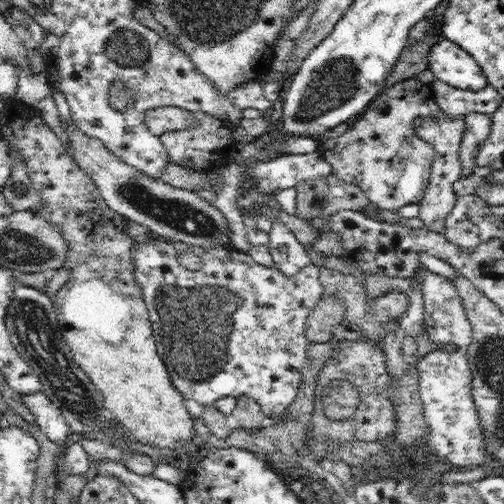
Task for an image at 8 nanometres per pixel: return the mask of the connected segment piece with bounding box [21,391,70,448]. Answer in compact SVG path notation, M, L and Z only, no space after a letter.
M42 391L36 394L22 394L21 397L35 416L36 424L41 432L62 448L66 442L66 436L70 433L70 428L60 410Z

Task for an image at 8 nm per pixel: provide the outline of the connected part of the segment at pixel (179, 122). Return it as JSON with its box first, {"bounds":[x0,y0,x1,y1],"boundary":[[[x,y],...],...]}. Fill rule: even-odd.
{"bounds":[145,106,194,137],"boundary":[[[160,106],[145,112],[145,125],[158,137],[162,133],[187,129],[194,121],[190,110],[176,106]]]}

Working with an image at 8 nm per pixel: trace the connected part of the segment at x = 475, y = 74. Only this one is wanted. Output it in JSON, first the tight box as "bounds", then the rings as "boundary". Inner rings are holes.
{"bounds":[428,38,488,90],"boundary":[[[446,38],[430,48],[428,68],[437,82],[462,90],[482,90],[488,82],[476,59]]]}

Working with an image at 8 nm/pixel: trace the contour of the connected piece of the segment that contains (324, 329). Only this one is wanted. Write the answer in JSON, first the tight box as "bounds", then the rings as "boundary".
{"bounds":[305,294,346,343],"boundary":[[[324,294],[305,322],[306,338],[310,343],[328,342],[333,339],[333,330],[346,316],[344,301],[333,295]]]}

